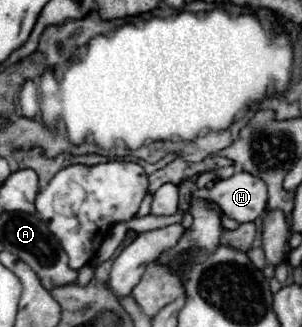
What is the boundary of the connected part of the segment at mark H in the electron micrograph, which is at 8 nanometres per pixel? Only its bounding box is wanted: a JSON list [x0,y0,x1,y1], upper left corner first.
[192,172,267,222]

